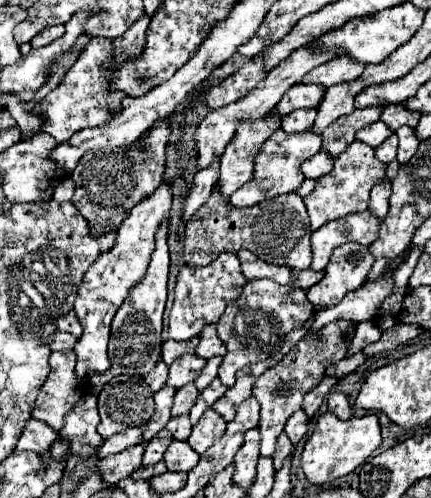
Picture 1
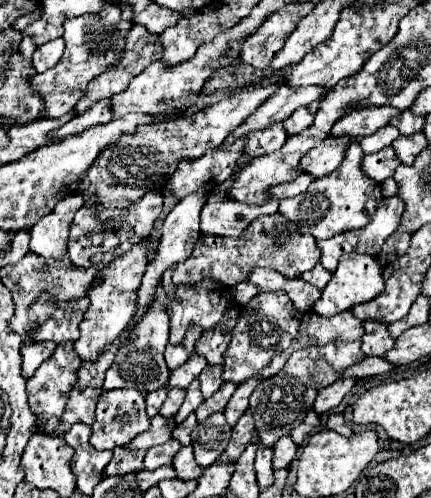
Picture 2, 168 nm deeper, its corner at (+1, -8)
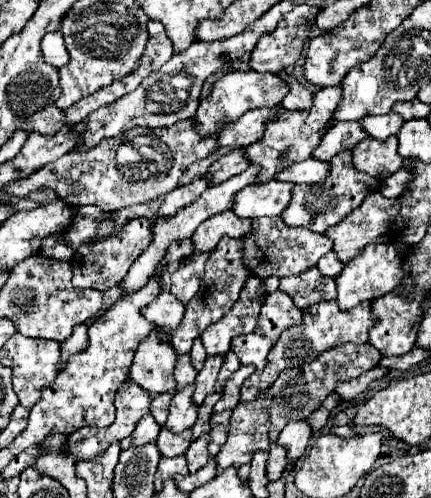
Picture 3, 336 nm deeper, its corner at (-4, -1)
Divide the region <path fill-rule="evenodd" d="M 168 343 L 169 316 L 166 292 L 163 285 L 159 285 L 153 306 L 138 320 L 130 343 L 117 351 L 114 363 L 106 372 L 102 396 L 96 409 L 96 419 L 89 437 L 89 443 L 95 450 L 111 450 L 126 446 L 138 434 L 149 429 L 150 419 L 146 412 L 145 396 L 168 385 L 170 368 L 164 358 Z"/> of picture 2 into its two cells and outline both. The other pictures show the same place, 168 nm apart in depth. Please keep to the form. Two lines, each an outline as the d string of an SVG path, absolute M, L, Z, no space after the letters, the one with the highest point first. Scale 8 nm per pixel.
M163 285L158 286L157 298L154 300L153 306L150 307L146 315L138 320L138 325L134 327L133 338L126 347L119 349L114 358L114 363L111 368L108 368L105 376L104 386L102 391L122 389L122 388L135 388L139 390L144 396L150 394L154 390L166 387L170 377L170 368L164 358L165 348L169 343L169 316L166 305L166 292Z
M122 388L102 391L96 409L96 419L92 424L89 443L95 450L111 450L126 446L134 438L146 432L150 426L150 419L146 412L146 397L135 388Z

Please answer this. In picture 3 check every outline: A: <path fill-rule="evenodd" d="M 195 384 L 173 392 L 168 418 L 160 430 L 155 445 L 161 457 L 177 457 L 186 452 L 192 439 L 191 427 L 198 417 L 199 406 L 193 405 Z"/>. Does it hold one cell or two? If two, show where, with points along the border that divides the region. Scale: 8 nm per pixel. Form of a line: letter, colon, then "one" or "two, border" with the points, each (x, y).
A: two, border (162, 427), (172, 432), (180, 432), (186, 428), (190, 429)

